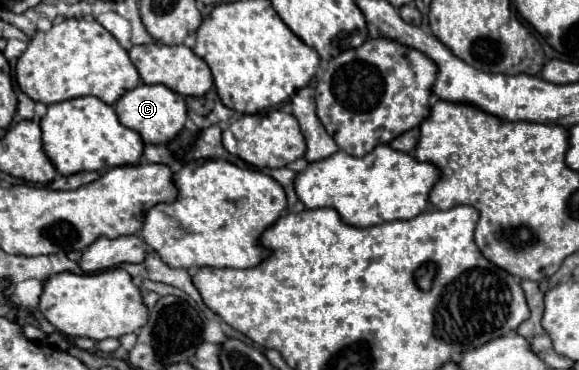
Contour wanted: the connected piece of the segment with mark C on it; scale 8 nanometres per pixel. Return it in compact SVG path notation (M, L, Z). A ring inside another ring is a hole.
M140 83L136 89L126 91L118 103L114 105L116 115L120 119L120 123L124 123L128 129L134 129L140 133L142 141L146 145L156 145L156 143L170 143L174 141L182 129L184 129L184 121L186 121L186 101L180 93L168 89L166 85L146 85Z

